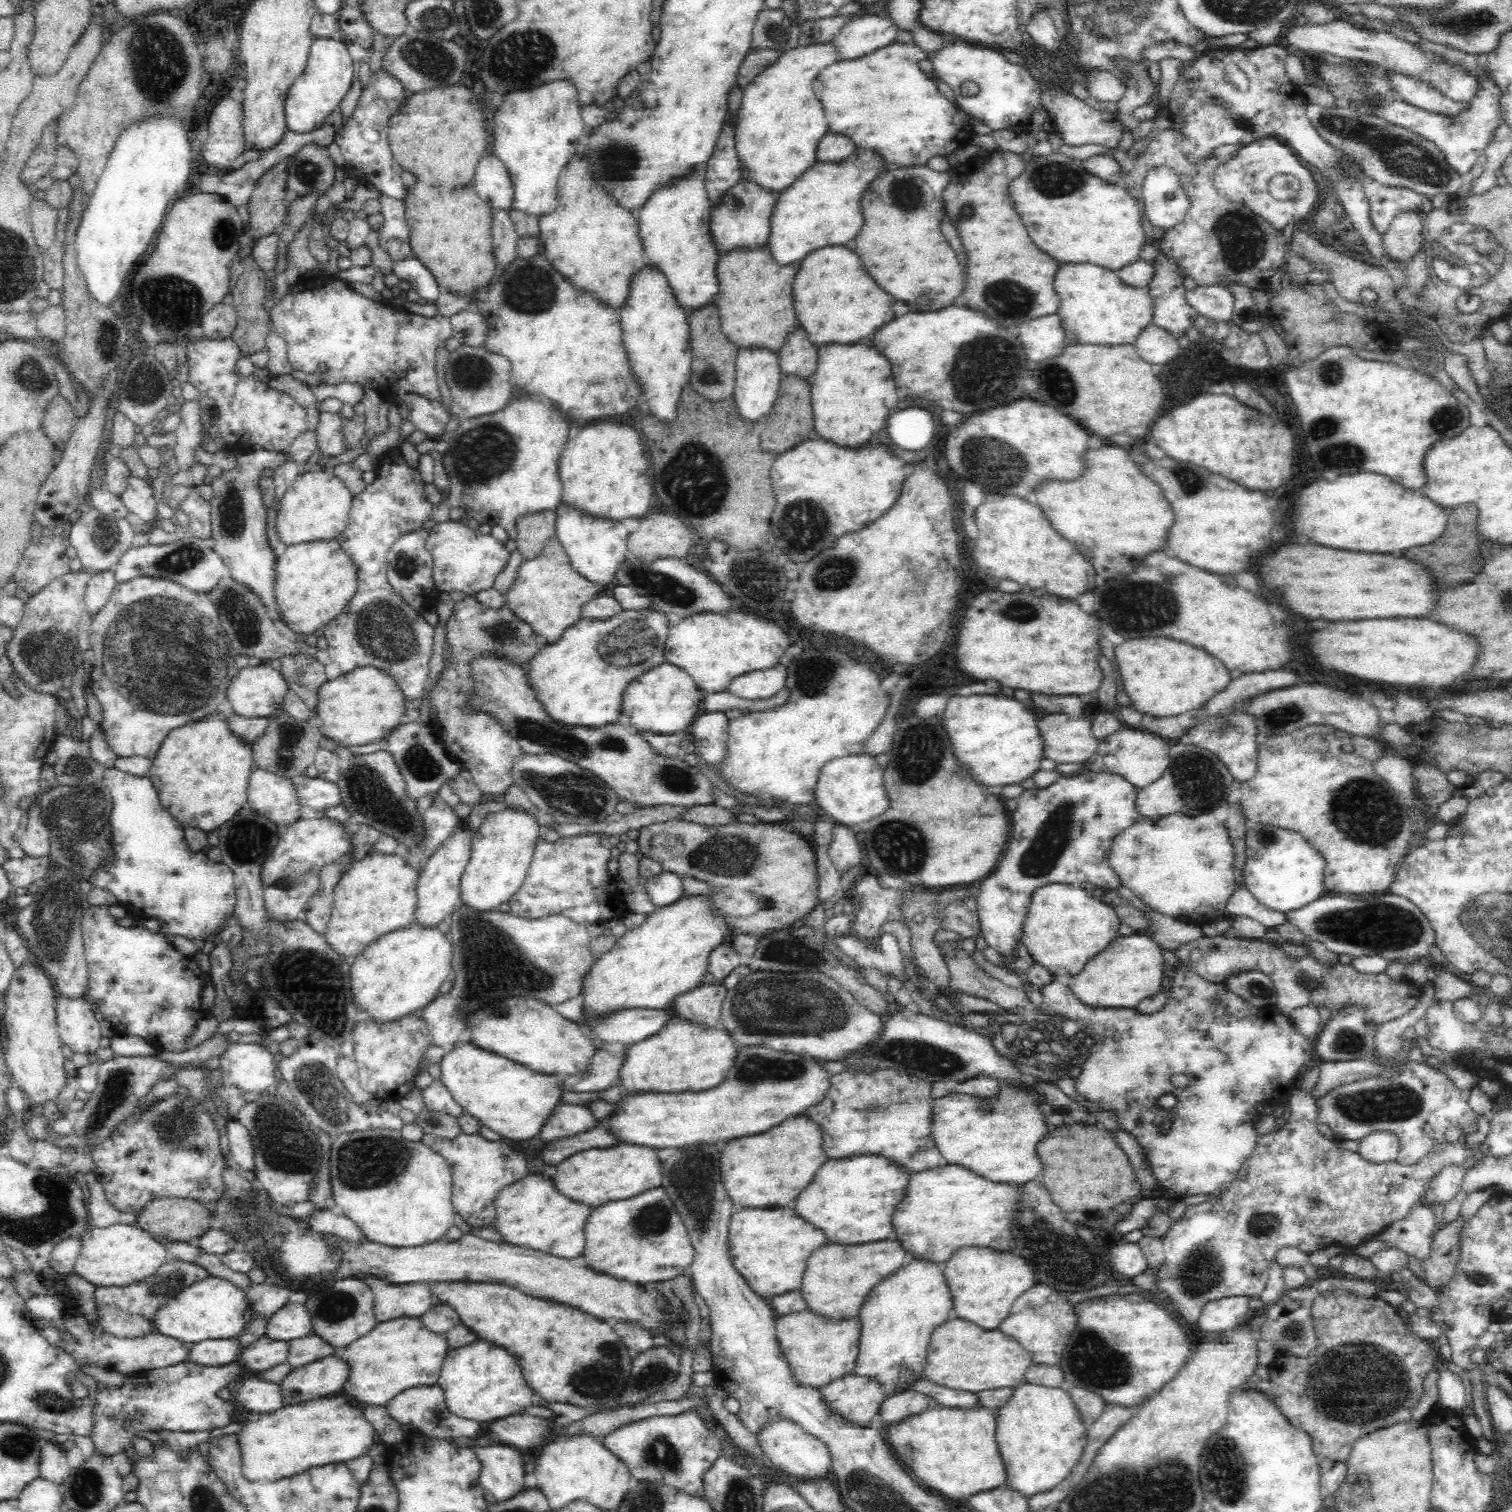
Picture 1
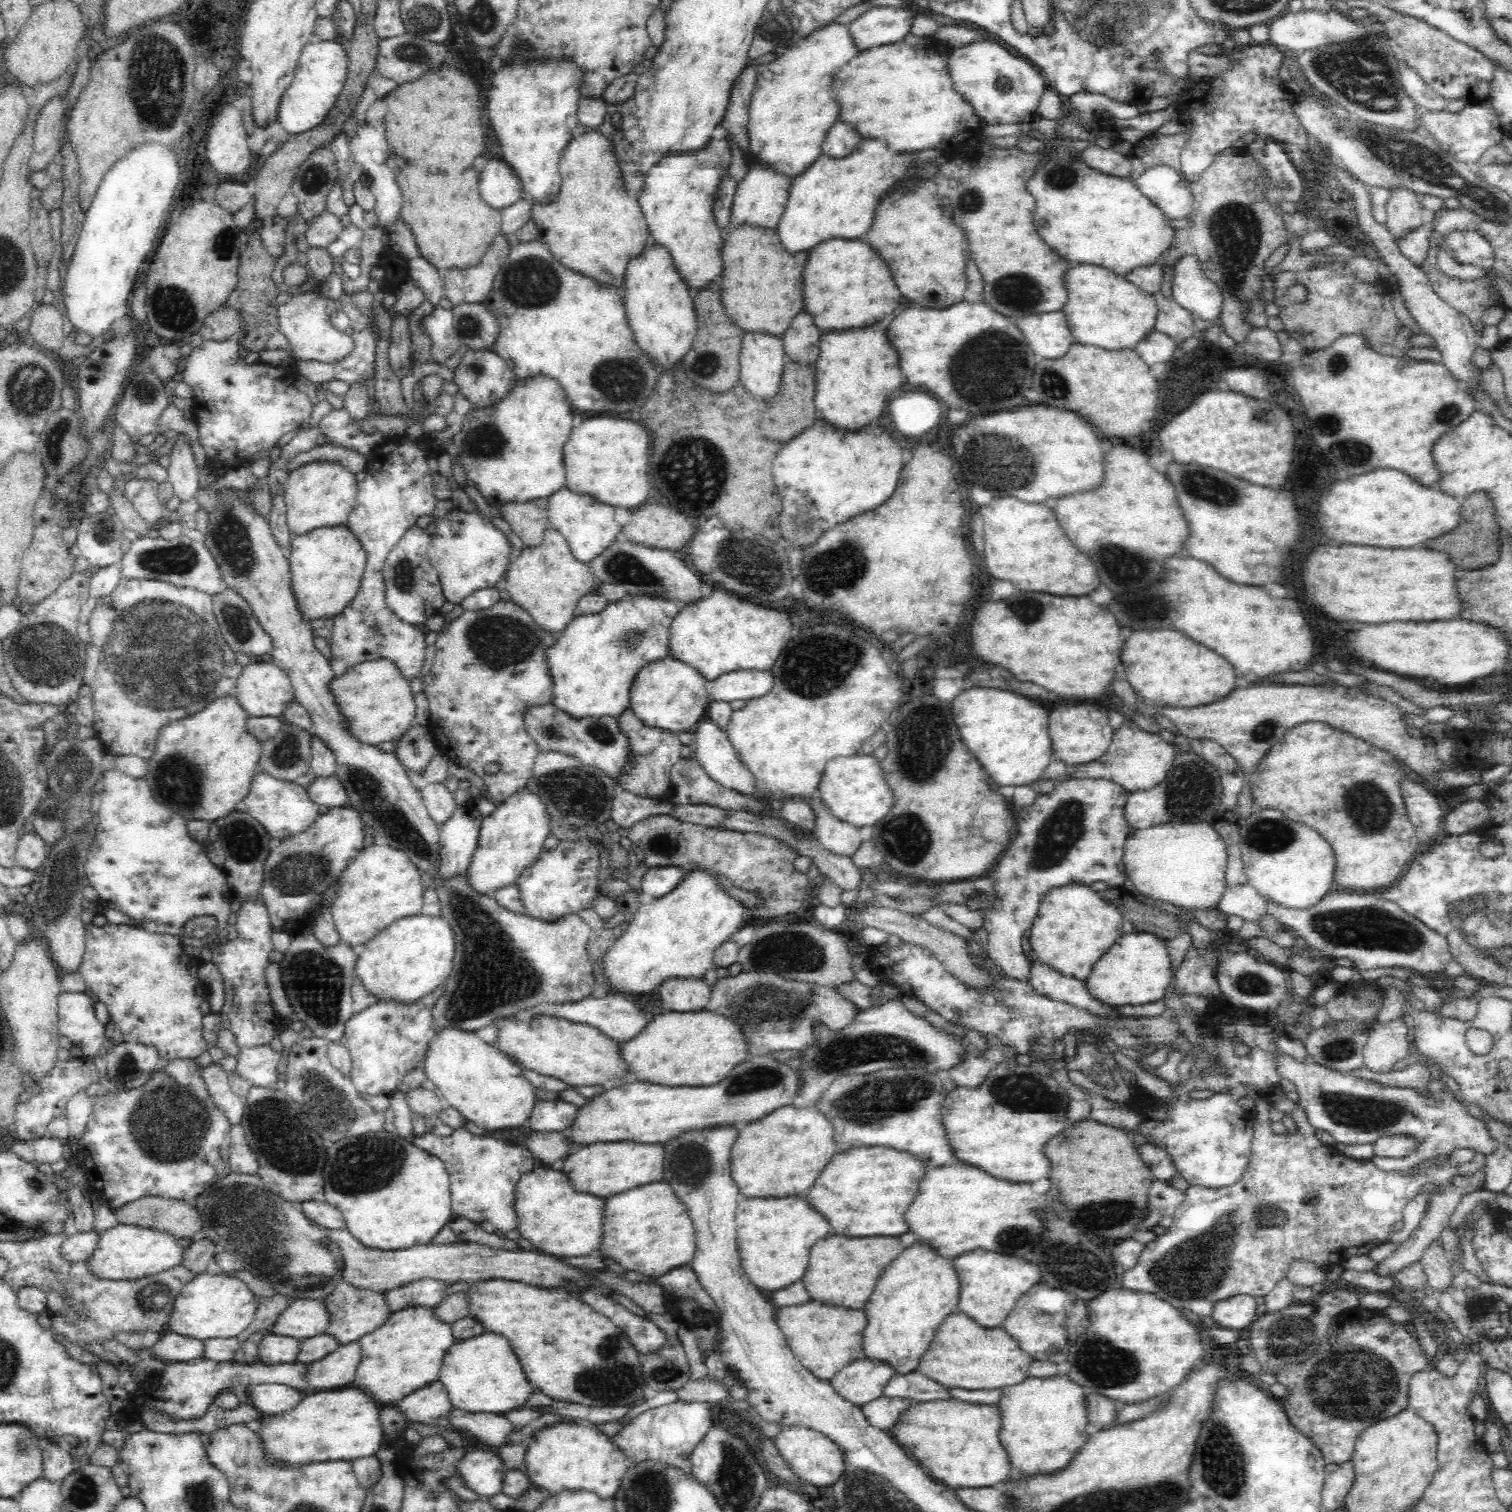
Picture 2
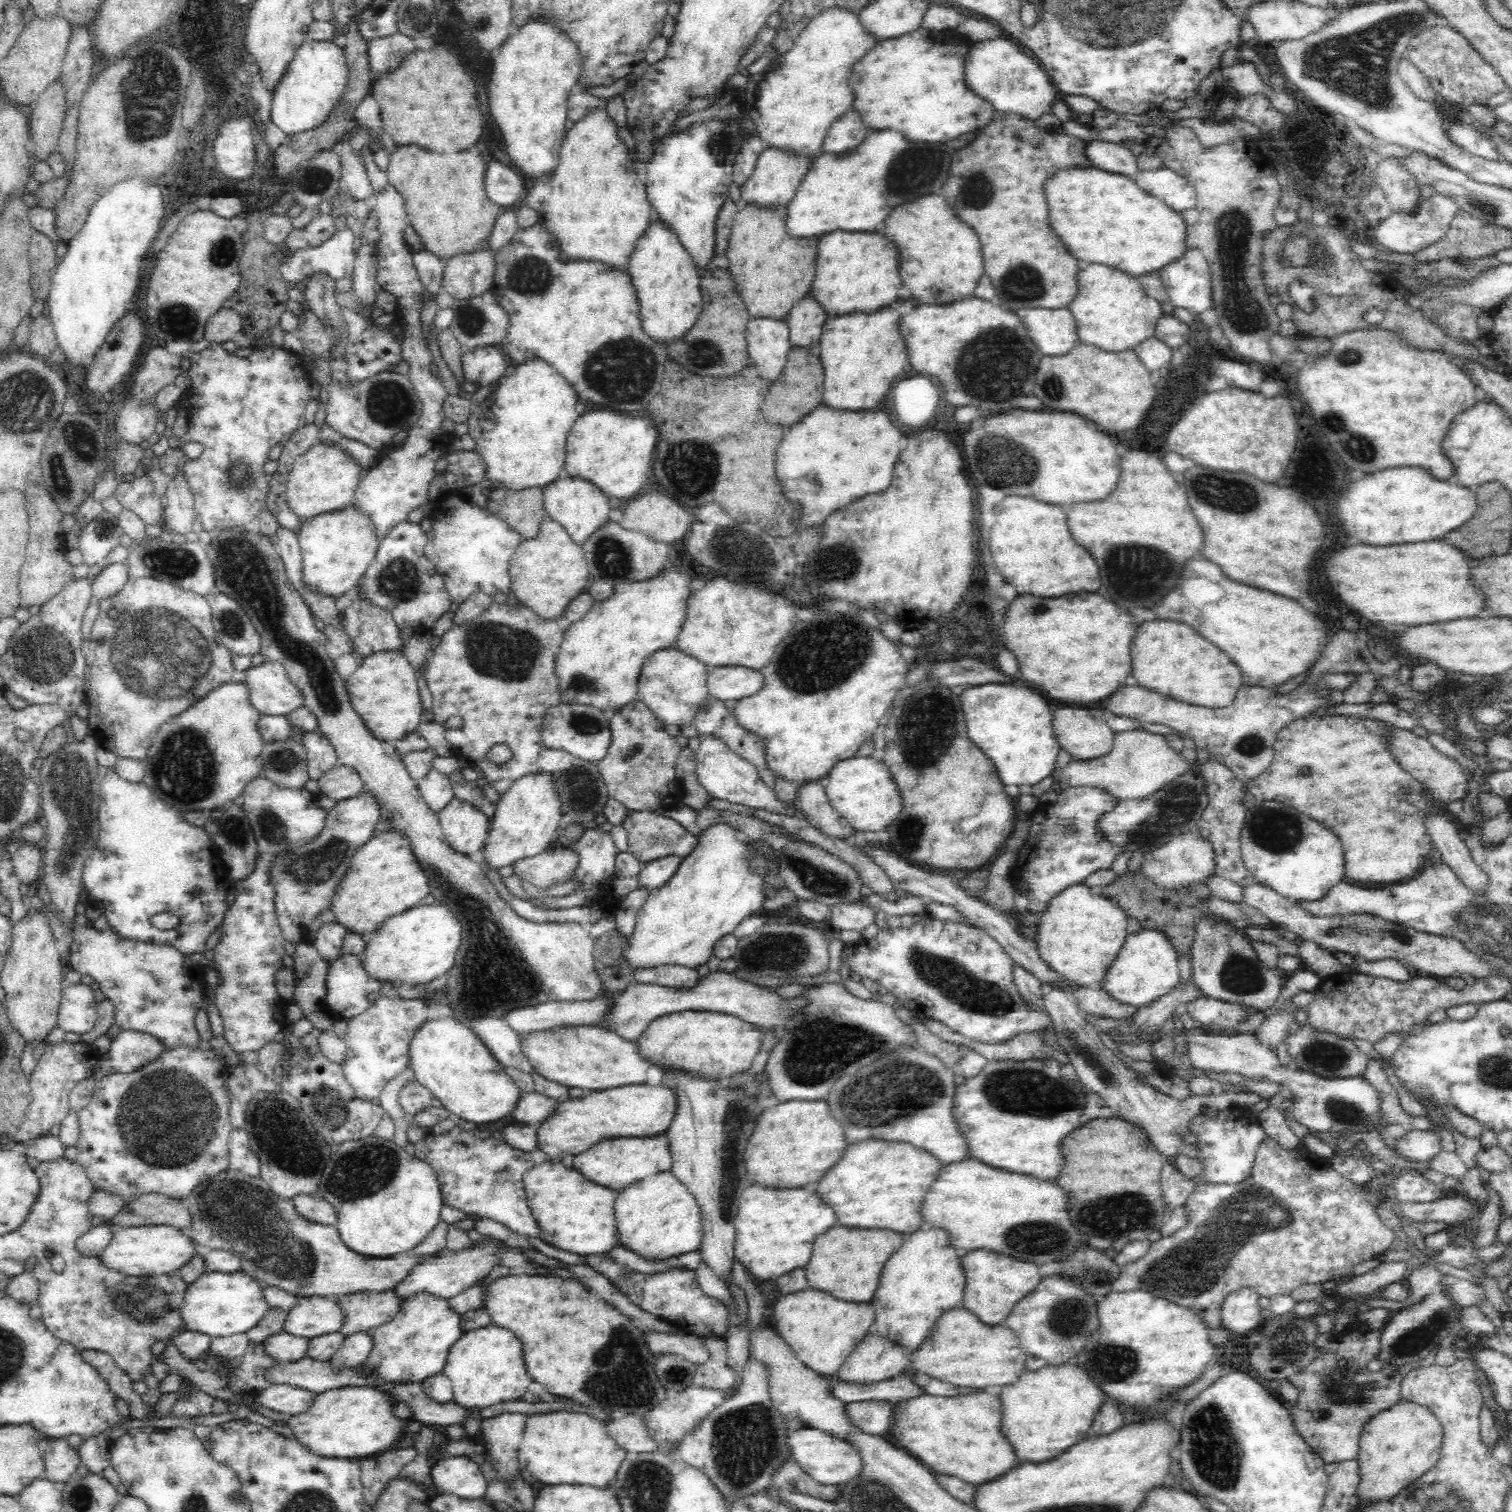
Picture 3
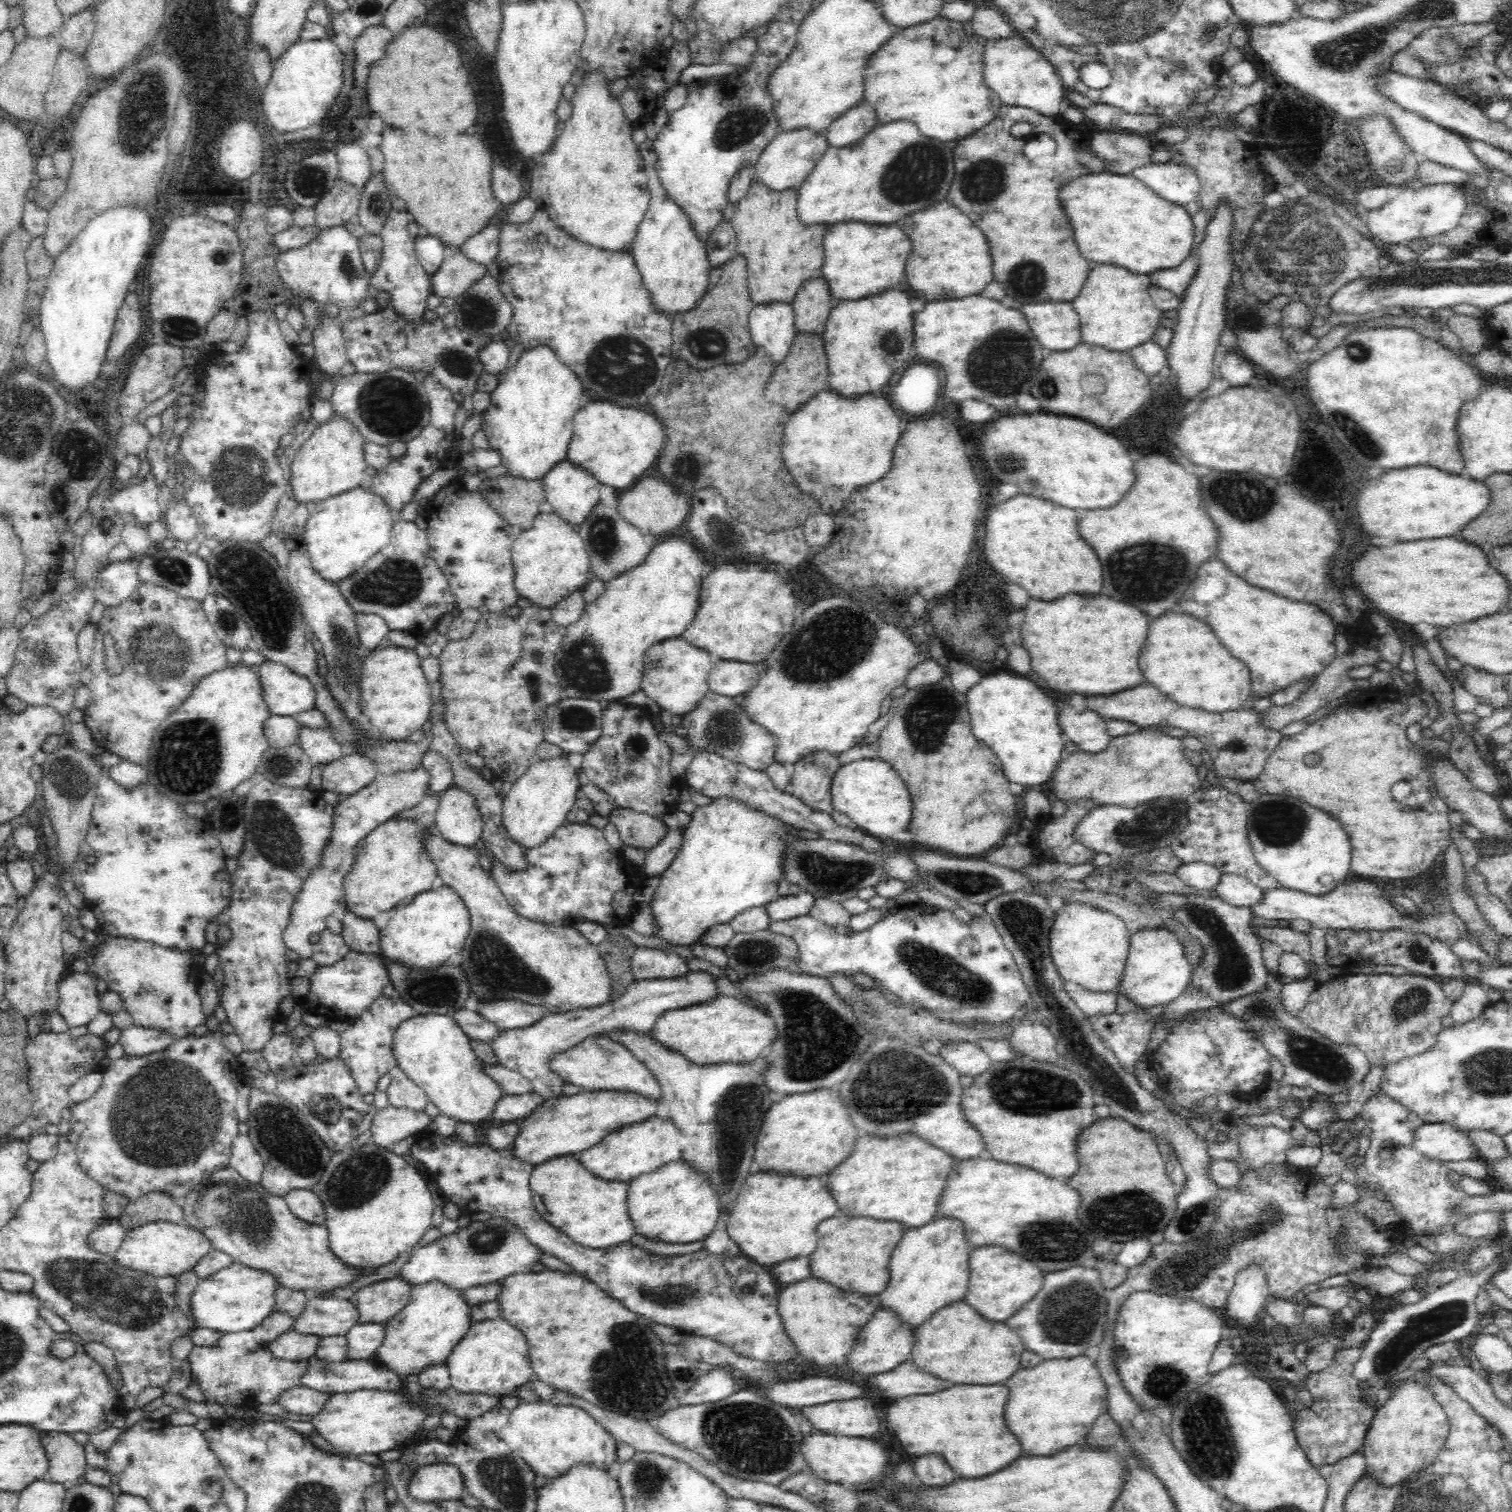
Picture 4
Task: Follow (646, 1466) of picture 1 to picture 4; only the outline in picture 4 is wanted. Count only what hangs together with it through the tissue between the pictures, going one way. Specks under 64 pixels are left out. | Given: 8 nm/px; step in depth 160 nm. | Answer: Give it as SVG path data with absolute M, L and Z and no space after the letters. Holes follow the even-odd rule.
M712 1370L702 1374L684 1395L686 1398L678 1398L678 1407L716 1403L731 1396L734 1390L734 1375L728 1376L719 1370Z

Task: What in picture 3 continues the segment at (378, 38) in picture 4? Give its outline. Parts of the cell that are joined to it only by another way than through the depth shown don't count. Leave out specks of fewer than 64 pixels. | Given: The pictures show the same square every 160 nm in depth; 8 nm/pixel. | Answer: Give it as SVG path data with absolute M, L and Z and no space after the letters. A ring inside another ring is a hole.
M400 33L372 40L369 44L371 78L398 70L402 62L408 58L408 54L414 54L419 50L411 37Z

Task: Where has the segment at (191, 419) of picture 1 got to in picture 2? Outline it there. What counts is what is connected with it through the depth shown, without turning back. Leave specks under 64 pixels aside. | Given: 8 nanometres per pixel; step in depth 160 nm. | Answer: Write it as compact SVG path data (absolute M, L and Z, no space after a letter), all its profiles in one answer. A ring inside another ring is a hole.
M180 433L170 452L170 466L167 468L169 482L180 501L195 497L206 476L194 461L192 442L187 434Z

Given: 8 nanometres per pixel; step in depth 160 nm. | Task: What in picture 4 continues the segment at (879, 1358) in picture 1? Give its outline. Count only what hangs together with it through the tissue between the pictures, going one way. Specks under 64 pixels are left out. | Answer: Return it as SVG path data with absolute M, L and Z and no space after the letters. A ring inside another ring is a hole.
M934 1218L920 1228L905 1229L889 1260L888 1284L877 1294L881 1310L891 1312L913 1333L943 1306L962 1301L969 1284L970 1250L956 1219Z

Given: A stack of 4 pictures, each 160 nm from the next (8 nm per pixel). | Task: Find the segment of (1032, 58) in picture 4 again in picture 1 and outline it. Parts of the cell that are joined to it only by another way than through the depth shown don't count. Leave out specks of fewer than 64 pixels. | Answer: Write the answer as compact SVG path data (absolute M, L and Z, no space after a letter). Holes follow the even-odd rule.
M955 39L936 50L930 60L936 76L950 86L955 93L956 104L970 118L982 120L992 130L1028 130L1030 116L1041 104L1040 85L1028 69L1008 61L1002 53L991 47L956 42ZM966 81L976 82L980 91L974 96L964 96L960 92L960 86Z

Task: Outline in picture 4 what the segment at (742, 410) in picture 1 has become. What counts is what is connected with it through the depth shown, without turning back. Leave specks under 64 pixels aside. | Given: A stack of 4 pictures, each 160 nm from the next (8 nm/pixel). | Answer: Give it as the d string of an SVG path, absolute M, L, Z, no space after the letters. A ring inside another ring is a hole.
M776 302L754 306L749 314L748 326L755 348L761 348L775 365L782 364L798 333L791 305Z

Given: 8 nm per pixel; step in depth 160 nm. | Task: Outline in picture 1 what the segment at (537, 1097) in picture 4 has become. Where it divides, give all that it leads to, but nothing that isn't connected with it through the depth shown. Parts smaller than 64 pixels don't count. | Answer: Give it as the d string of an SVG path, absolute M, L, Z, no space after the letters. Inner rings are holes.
M565 1103L554 1110L550 1120L540 1130L539 1136L548 1143L552 1140L562 1140L562 1138L570 1138L574 1134L588 1132L599 1124L599 1120L588 1106Z

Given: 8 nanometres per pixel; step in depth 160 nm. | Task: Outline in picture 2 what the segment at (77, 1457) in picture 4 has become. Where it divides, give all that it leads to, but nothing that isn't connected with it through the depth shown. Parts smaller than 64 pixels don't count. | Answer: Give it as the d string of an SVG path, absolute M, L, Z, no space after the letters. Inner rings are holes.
M42 1440L40 1443L43 1458L43 1478L50 1482L63 1482L72 1469L71 1452L58 1444Z

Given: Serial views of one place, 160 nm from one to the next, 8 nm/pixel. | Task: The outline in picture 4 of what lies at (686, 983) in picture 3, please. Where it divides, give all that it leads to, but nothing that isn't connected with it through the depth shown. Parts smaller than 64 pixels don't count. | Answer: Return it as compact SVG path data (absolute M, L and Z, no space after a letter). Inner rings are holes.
M645 947L637 948L631 967L636 980L678 979L690 972L682 956Z

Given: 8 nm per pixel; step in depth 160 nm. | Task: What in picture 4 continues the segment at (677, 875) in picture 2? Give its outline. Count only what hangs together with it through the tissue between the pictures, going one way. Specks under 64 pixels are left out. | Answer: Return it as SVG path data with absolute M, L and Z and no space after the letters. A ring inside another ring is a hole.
M668 828L666 838L652 850L647 851L645 863L642 871L646 877L660 877L666 868L674 862L674 858L678 856L680 848L683 844L683 833L679 830L671 830Z

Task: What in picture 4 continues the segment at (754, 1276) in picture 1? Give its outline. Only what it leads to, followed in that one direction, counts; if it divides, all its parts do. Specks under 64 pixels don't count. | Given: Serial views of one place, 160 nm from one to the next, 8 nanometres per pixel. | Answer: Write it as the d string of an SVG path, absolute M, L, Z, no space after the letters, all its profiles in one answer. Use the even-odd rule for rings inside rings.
M753 1171L746 1178L743 1189L740 1191L738 1204L727 1220L727 1232L738 1244L740 1254L768 1269L784 1260L809 1257L817 1246L818 1224L839 1213L836 1201L830 1197L824 1185L824 1179L820 1177L782 1176L771 1174L771 1172Z

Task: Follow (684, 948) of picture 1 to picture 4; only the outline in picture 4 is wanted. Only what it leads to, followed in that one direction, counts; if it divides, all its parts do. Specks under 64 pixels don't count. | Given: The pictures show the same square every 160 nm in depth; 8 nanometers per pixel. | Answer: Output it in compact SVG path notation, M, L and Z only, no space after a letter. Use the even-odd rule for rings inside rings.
M716 798L703 806L697 806L692 824L683 832L683 844L674 862L658 878L659 885L649 904L654 938L664 946L684 946L692 949L703 943L711 927L730 923L734 917L748 908L766 906L777 898L777 886L781 878L781 850L783 836L790 835L784 822L763 812L746 807L730 798Z

